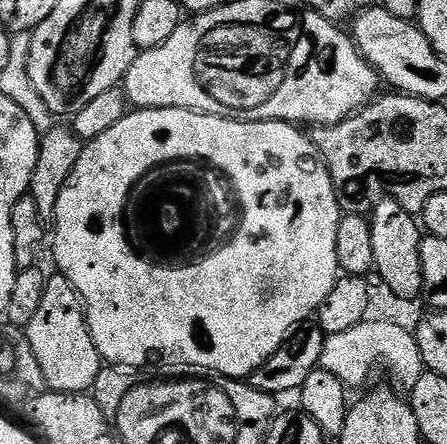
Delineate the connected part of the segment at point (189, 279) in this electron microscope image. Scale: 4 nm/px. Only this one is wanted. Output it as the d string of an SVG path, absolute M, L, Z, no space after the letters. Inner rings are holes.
M147 107L130 110L118 123L111 125L111 129L107 129L107 133L103 133L103 137L88 140L82 146L79 161L75 165L71 177L67 177L67 181L59 193L59 201L55 205L55 213L51 220L51 243L53 239L53 259L57 262L56 270L65 275L67 281L71 281L71 285L79 293L79 297L85 305L85 320L89 326L91 341L95 341L95 349L99 349L101 358L106 364L116 365L122 369L136 369L135 367L149 367L152 363L166 363L169 367L182 367L182 369L199 367L203 370L213 371L214 375L244 380L252 375L255 369L259 369L259 365L263 365L263 361L267 361L267 357L271 357L271 353L275 353L275 349L279 349L279 345L283 345L283 341L288 335L293 334L298 325L310 322L316 316L323 301L327 301L327 293L331 293L331 289L335 289L339 278L336 234L339 233L343 212L341 200L337 197L337 190L333 187L327 165L322 161L321 154L317 152L312 138L306 132L304 135L301 131L304 130L300 126L292 123L280 123L278 119L265 119L262 123L247 123L236 117L206 115L204 111L188 111L182 107L168 107L167 109Z

